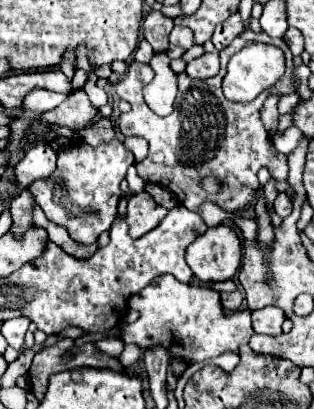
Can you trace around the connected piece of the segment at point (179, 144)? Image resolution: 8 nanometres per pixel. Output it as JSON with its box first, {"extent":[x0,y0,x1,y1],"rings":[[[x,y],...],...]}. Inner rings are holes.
{"extent":[116,29,298,213],"rings":[[[244,29],[242,35],[238,35],[226,49],[220,51],[220,73],[210,79],[192,79],[186,73],[178,75],[178,97],[174,103],[174,111],[168,117],[158,117],[154,111],[144,103],[142,89],[154,79],[154,71],[150,65],[132,61],[128,65],[128,71],[124,73],[122,81],[116,87],[116,93],[120,99],[130,101],[132,109],[128,113],[122,113],[118,119],[118,127],[122,133],[140,135],[148,141],[150,151],[144,161],[140,161],[138,175],[146,182],[158,183],[162,187],[170,187],[172,193],[178,197],[178,203],[184,205],[190,211],[198,211],[202,203],[210,201],[216,203],[222,211],[234,213],[242,209],[246,203],[250,203],[258,189],[258,171],[260,167],[268,167],[272,177],[278,181],[286,181],[288,177],[288,163],[282,153],[278,153],[272,143],[268,141],[266,129],[260,121],[260,109],[262,103],[270,95],[284,95],[284,93],[298,93],[296,89],[296,77],[294,77],[294,63],[292,63],[292,51],[288,49],[288,73],[276,87],[260,93],[250,103],[232,103],[222,93],[222,77],[226,75],[226,63],[234,53],[238,53],[248,41],[266,41],[272,45],[280,45],[282,49],[288,49],[284,39],[268,39],[264,31],[252,31]],[[206,177],[216,177],[220,181],[218,193],[208,193],[202,189],[202,181]]]}

